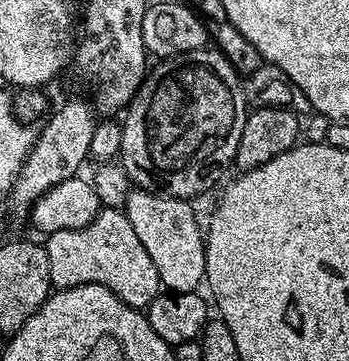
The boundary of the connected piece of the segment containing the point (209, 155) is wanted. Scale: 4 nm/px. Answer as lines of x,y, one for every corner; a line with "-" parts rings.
214,47
197,49
191,53
182,53
179,57
162,59
157,62
158,66
151,68
142,81
142,85
136,91
136,95
130,100
124,116
121,118
122,126
122,148
120,152
120,163
124,171
130,177
131,186
146,189
148,192
162,193
164,196
181,197
185,199
195,199
201,193
206,193
222,177
222,172
226,168
234,165
234,156
240,147
240,135
244,131
244,123
248,106
246,96
242,93
243,82
236,70
230,65
228,58

